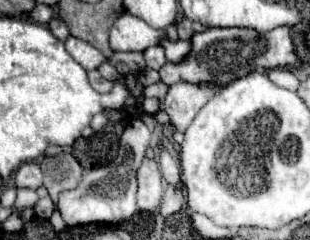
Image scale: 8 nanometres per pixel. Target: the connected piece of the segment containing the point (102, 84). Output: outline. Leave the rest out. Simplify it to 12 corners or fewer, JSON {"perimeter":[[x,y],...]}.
{"perimeter":[[98,71],[88,79],[98,93],[110,93],[114,81],[104,79]]}

